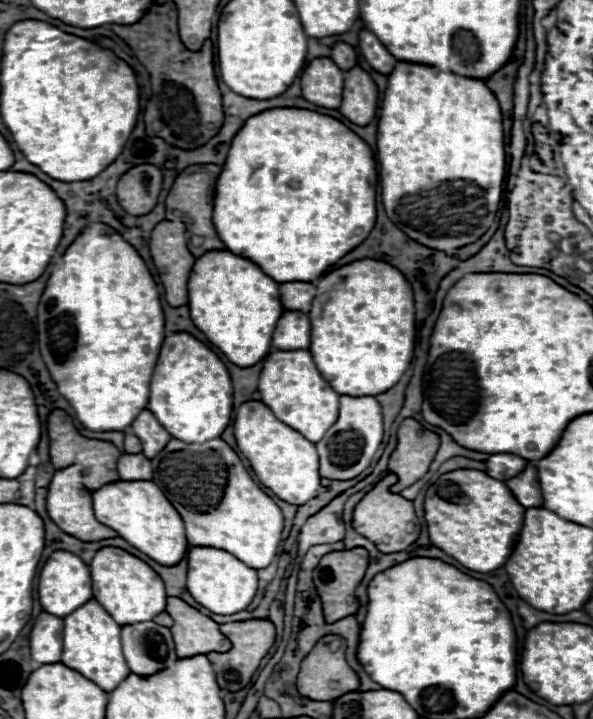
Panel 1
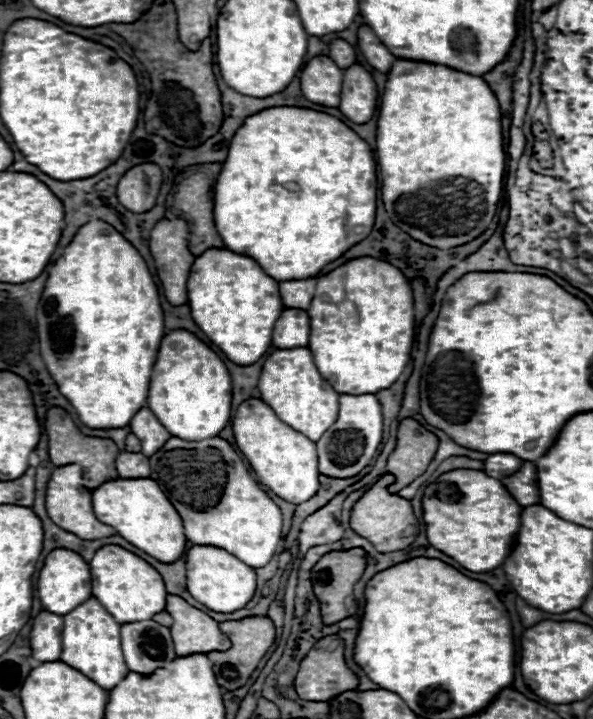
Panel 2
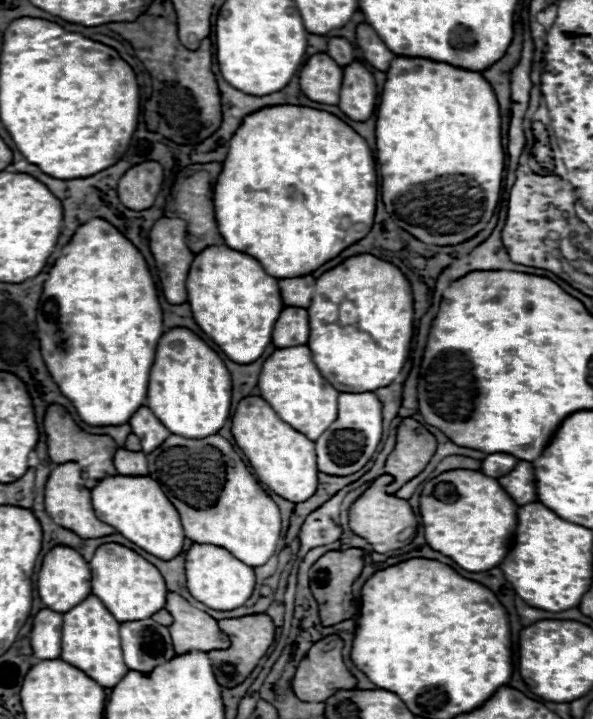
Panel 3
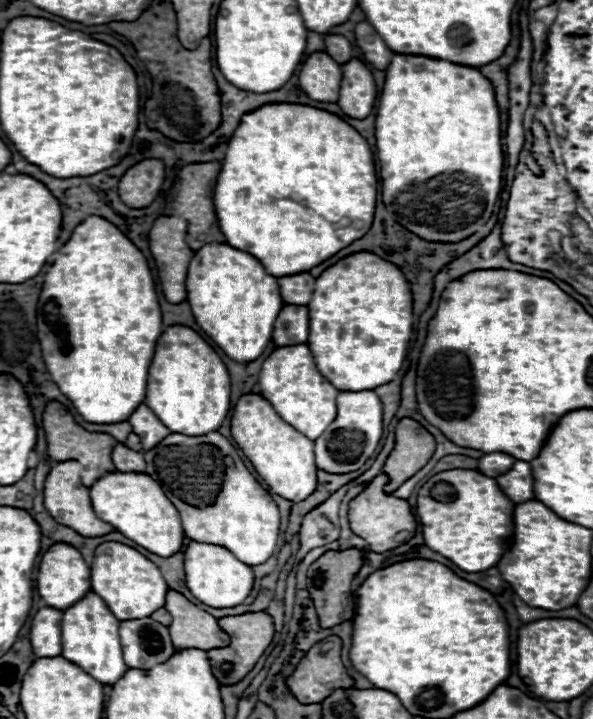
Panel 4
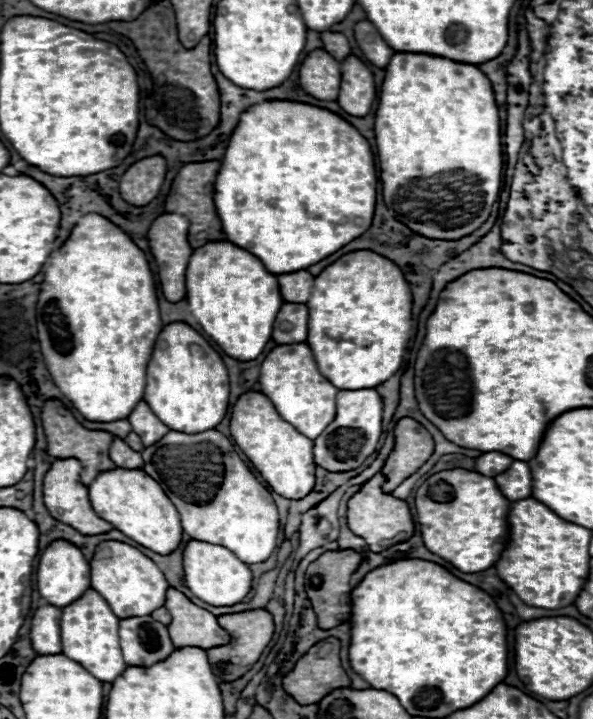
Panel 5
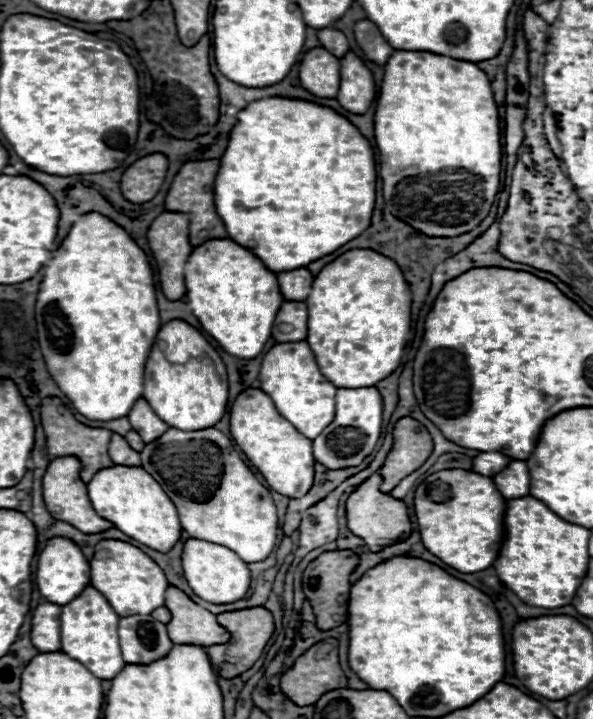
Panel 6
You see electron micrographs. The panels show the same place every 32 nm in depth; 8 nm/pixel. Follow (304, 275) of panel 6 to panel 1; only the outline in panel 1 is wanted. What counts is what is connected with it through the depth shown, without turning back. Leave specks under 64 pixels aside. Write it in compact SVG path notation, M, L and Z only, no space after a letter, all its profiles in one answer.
M284 282L280 284L280 300L284 310L298 310L298 312L310 312L312 300L316 296L316 284L314 282Z

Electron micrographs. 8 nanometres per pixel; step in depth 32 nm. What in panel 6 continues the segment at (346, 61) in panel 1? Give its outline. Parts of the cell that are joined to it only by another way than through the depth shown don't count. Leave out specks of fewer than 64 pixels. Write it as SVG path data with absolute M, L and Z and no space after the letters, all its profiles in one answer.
M322 30L320 34L318 34L318 40L322 42L322 46L330 52L330 54L334 54L336 58L342 58L342 56L346 56L346 52L350 50L350 46L348 46L348 40L346 40L346 36L340 32L340 30Z

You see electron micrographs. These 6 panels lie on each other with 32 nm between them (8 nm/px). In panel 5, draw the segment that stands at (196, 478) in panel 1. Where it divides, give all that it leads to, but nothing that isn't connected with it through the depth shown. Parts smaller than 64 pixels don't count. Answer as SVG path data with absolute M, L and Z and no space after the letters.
M170 430L158 444L144 448L142 458L144 472L152 476L172 500L180 514L182 528L192 540L224 546L246 564L260 564L272 556L280 530L278 508L272 500L272 494L256 480L256 476L248 470L248 466L224 434L220 434L218 430L210 430L196 436L186 436L184 432Z

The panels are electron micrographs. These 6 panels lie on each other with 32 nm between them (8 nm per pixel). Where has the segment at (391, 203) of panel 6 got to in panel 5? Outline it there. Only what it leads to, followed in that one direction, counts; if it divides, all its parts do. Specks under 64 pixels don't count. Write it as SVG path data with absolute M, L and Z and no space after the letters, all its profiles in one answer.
M394 52L394 60L390 60L390 64L386 66L386 76L384 76L378 110L376 110L374 132L376 132L384 204L388 206L388 210L394 214L398 222L406 224L410 230L430 240L460 240L462 236L468 236L474 230L478 230L488 220L502 182L502 140L500 140L500 118L494 100L494 90L490 80L478 68L468 64L454 64L452 60L438 60L436 56L414 56L412 52Z

